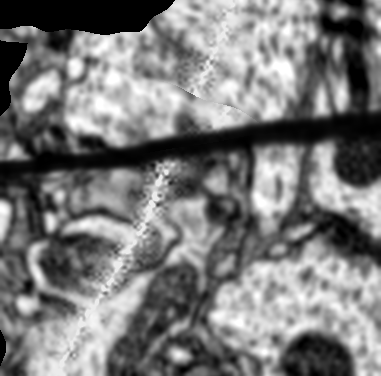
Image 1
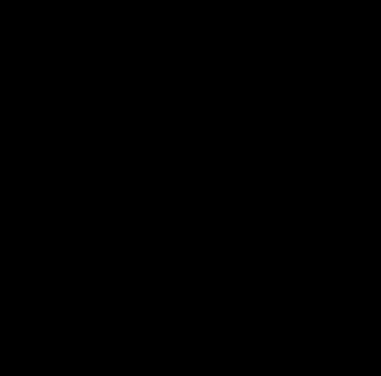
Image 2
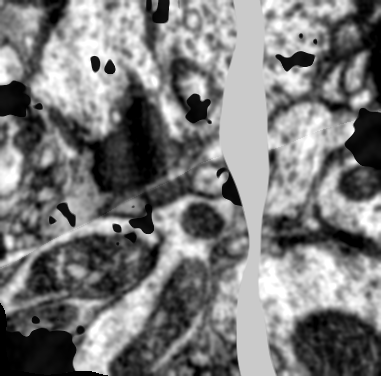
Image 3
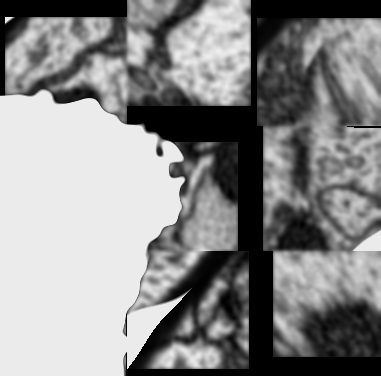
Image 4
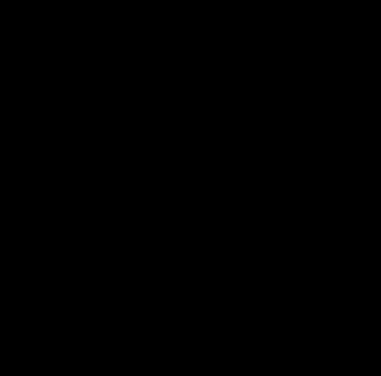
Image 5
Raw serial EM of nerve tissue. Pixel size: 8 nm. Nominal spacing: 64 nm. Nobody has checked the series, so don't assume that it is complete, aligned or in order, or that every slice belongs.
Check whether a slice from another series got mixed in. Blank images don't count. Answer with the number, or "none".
none

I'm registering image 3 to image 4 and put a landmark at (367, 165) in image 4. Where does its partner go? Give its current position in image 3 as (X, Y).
(204, 24)

